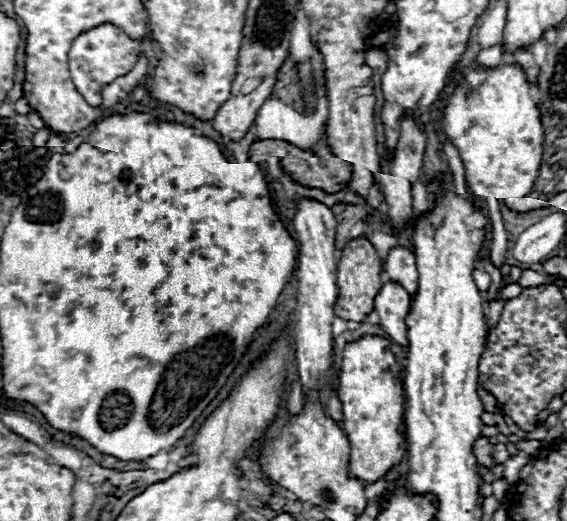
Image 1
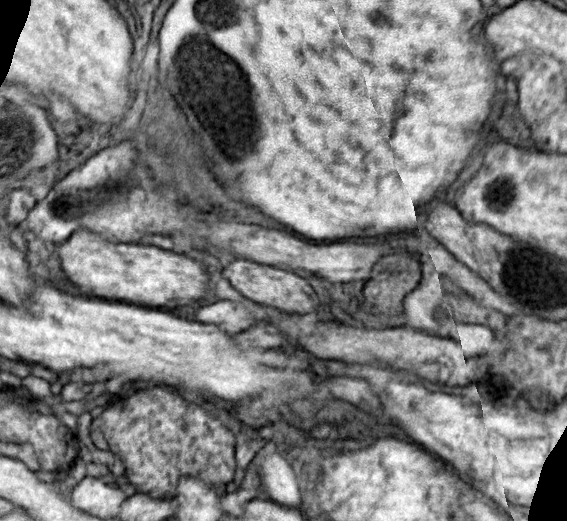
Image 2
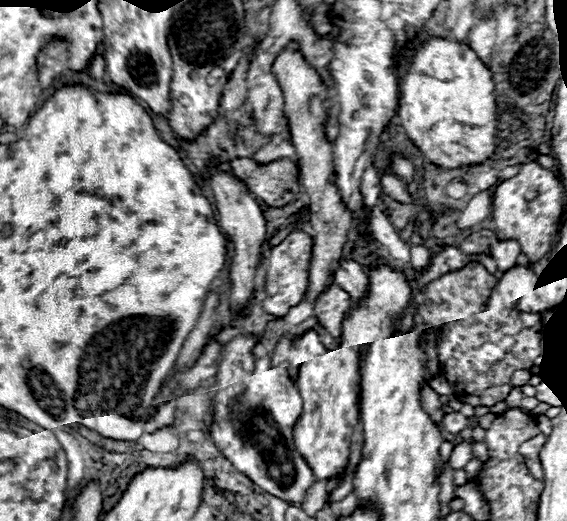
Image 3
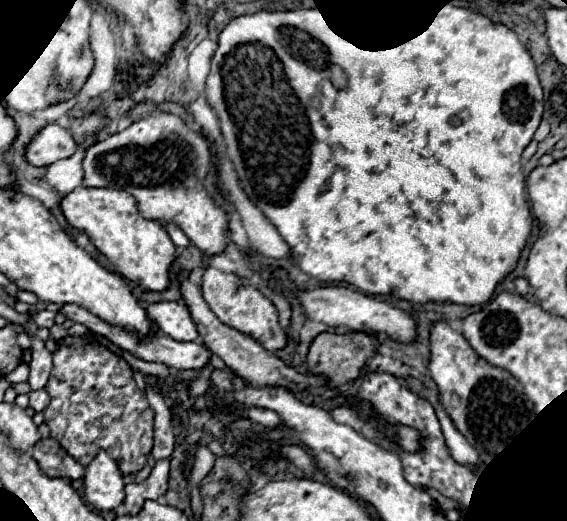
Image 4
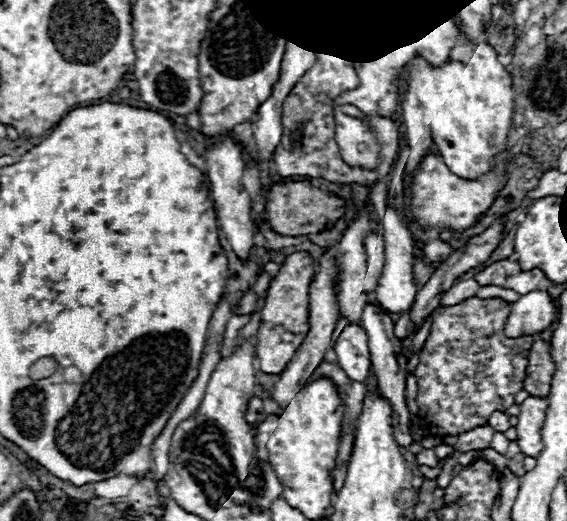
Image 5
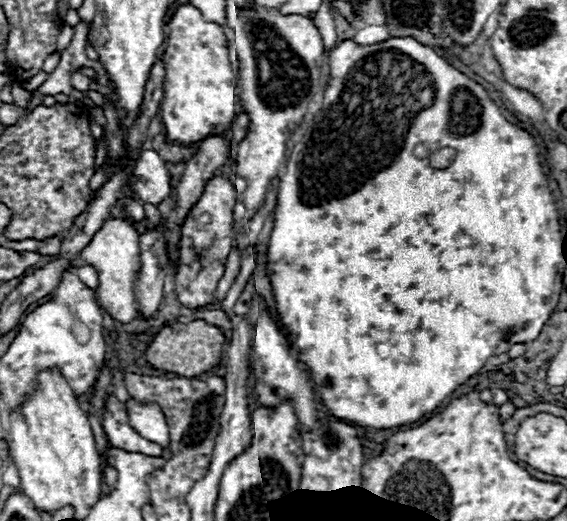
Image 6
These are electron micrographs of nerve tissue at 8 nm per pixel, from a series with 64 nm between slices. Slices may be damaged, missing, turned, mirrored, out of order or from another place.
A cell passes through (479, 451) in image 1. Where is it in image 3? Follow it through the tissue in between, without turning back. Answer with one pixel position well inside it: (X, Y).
(430, 400)

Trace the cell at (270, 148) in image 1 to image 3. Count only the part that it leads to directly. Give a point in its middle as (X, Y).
(276, 183)

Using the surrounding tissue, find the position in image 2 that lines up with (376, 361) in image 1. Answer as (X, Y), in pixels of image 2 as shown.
(186, 288)

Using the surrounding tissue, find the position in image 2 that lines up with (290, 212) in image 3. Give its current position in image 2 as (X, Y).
(347, 305)

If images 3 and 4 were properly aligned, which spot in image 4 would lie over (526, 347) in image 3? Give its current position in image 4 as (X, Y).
(61, 429)

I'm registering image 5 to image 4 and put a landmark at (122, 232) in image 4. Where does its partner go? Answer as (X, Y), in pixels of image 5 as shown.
(304, 441)

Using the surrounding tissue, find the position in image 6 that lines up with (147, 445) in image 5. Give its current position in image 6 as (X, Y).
(342, 80)

